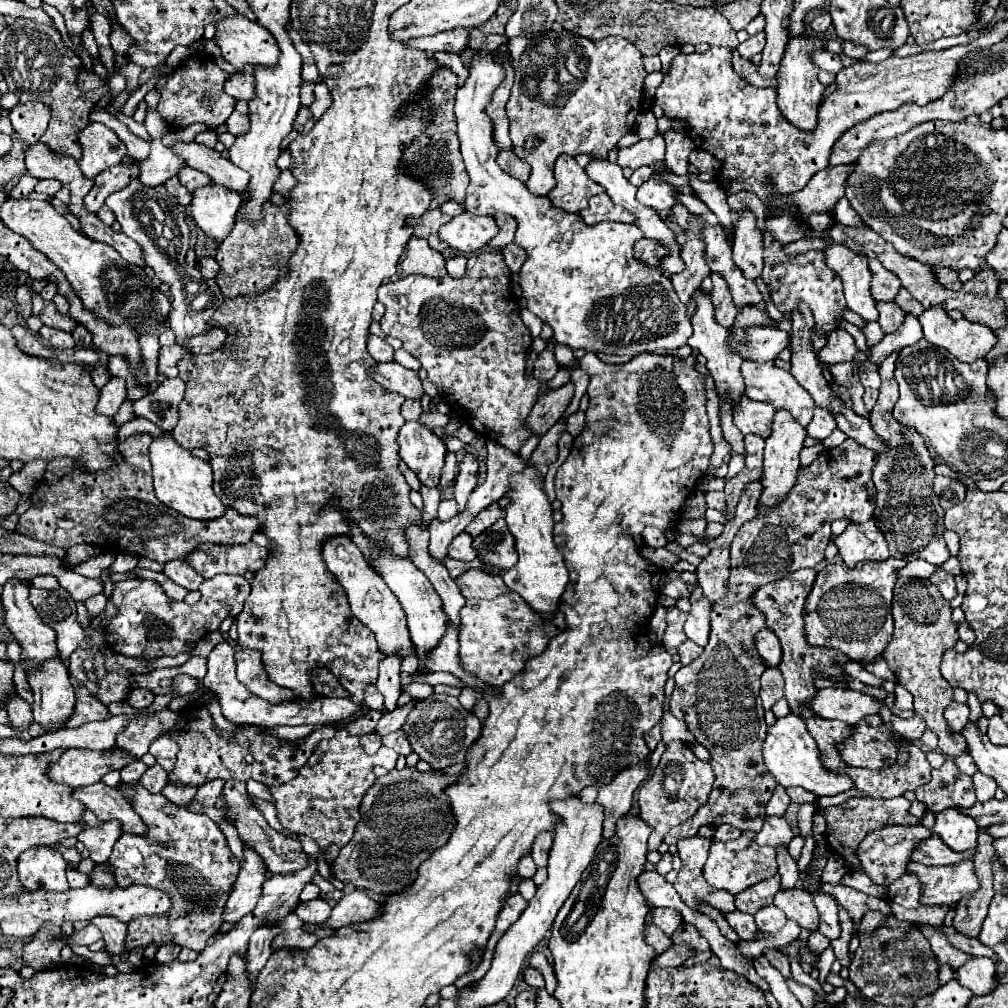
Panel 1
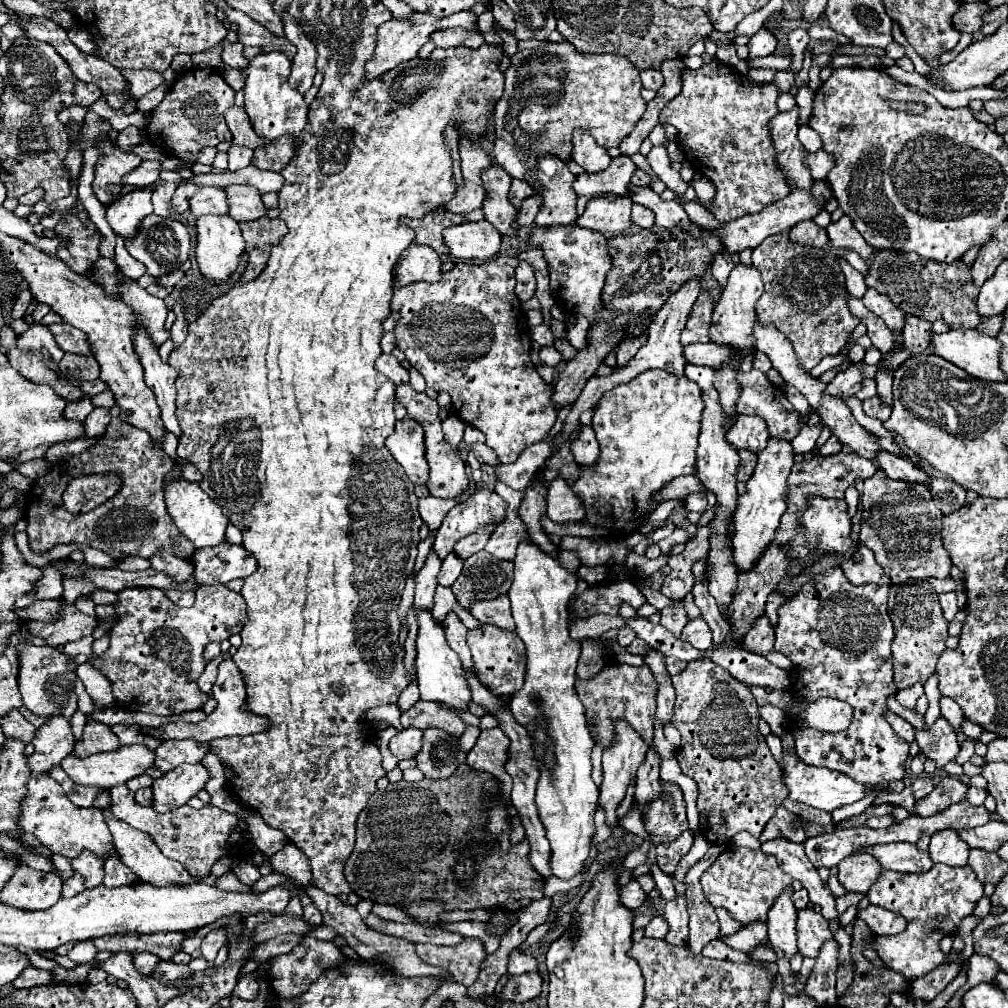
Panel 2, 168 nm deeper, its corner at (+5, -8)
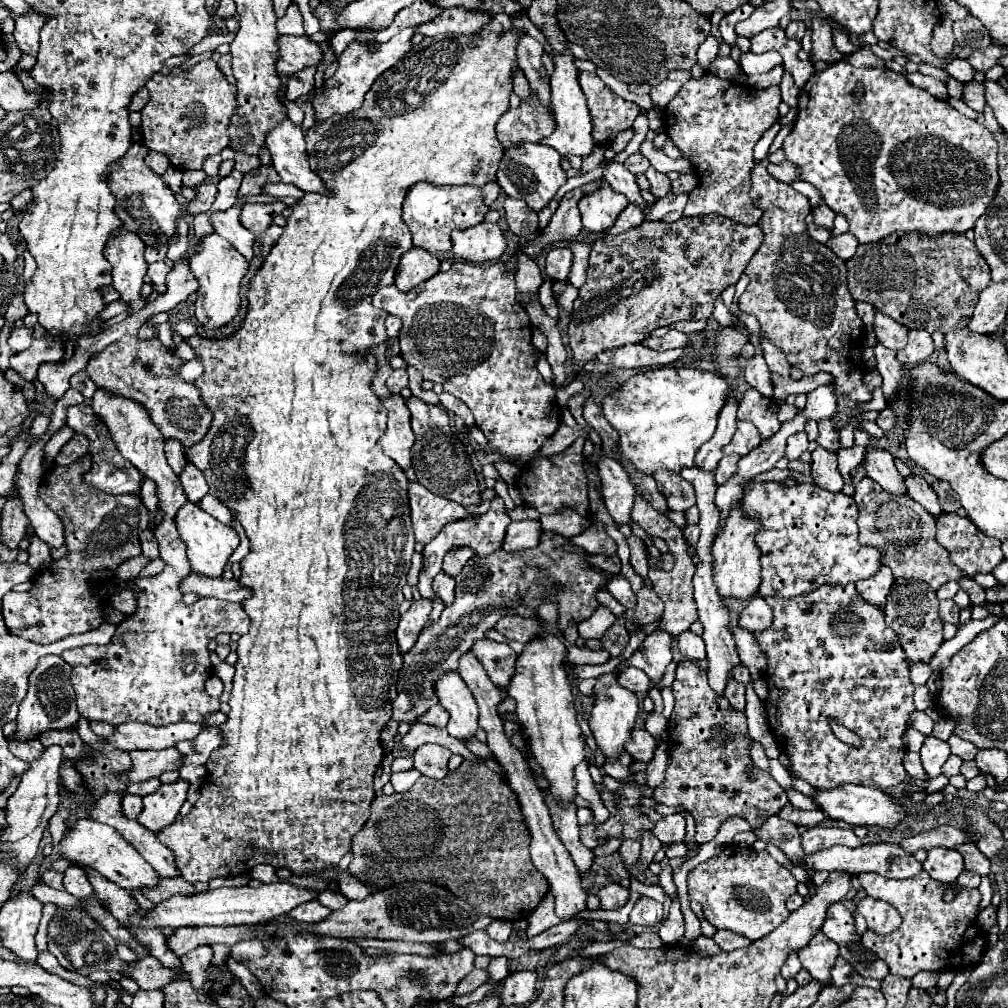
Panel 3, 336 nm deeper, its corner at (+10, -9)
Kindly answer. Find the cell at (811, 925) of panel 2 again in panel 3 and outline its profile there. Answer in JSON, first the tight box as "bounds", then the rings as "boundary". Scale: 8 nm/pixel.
{"bounds":[798,932,838,984],"boundary":[[[816,932],[812,940],[800,948],[798,952],[802,966],[812,974],[812,978],[822,980],[824,984],[830,982],[830,968],[838,956],[838,946],[826,938],[826,934]]]}

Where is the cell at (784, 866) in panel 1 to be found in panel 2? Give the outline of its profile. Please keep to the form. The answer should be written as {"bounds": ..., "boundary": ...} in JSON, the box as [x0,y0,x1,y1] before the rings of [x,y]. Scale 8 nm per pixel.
{"bounds":[767,891,797,959],"boundary":[[[783,891],[775,905],[769,911],[767,929],[769,929],[769,941],[773,949],[783,951],[787,959],[793,959],[797,949],[797,935],[795,935],[795,923],[797,923],[797,909],[791,901],[793,891]]]}

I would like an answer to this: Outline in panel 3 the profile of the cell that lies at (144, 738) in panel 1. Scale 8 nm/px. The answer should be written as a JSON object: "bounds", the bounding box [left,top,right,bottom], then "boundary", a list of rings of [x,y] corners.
{"bounds":[90,722,116,738],"boundary":[[[92,722],[90,724],[92,726],[92,730],[94,730],[94,734],[96,736],[100,736],[100,738],[112,738],[114,736],[114,732],[116,732],[116,728],[114,726],[110,726],[110,724],[106,724],[106,722]]]}

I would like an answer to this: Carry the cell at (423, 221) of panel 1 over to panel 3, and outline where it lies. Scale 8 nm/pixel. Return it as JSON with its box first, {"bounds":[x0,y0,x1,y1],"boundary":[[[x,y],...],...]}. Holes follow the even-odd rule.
{"bounds":[402,186,488,252],"boundary":[[[432,186],[432,190],[434,192],[428,192],[428,196],[422,196],[422,206],[418,210],[414,206],[414,198],[406,196],[402,220],[408,224],[408,228],[412,232],[414,246],[420,246],[430,252],[448,252],[452,246],[450,234],[454,230],[464,230],[464,228],[480,224],[484,214],[488,212],[488,208],[482,202],[480,188],[466,186],[462,190],[462,188],[454,188],[454,186]],[[440,188],[444,188],[444,190],[440,190]]]}

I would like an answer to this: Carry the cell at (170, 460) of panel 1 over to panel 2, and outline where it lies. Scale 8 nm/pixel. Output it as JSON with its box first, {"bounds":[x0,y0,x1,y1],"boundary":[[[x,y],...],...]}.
{"bounds":[165,479,229,549],"boundary":[[[185,479],[179,481],[165,481],[165,505],[167,511],[177,525],[179,533],[187,537],[195,549],[203,547],[215,547],[225,541],[225,529],[229,525],[229,519],[223,515],[223,511],[203,493],[203,489],[197,483],[187,483]]]}

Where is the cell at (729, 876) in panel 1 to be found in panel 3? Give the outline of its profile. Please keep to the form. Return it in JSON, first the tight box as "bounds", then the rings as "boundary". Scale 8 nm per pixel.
{"bounds":[688,844,796,942],"boundary":[[[732,844],[688,874],[688,894],[702,904],[704,916],[712,926],[732,930],[754,942],[788,918],[786,900],[796,894],[796,878],[766,850],[756,852],[751,847]]]}

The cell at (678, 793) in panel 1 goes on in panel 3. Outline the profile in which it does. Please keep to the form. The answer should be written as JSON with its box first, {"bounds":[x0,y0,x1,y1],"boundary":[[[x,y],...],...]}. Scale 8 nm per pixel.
{"bounds":[654,814,686,844],"boundary":[[[668,814],[664,816],[662,820],[656,822],[654,830],[656,838],[662,842],[662,844],[672,844],[672,842],[682,842],[684,836],[686,836],[686,820],[682,814]]]}

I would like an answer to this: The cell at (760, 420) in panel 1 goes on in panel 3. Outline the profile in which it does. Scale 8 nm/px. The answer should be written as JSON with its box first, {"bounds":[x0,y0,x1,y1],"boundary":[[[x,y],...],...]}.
{"bounds":[724,420,762,456],"boundary":[[[740,420],[740,422],[738,422],[738,430],[736,430],[732,442],[724,446],[724,454],[736,452],[736,454],[744,456],[744,454],[748,454],[752,448],[756,448],[756,446],[760,444],[760,440],[762,440],[762,438],[760,438],[760,432],[756,430],[756,426],[754,426],[752,422]]]}

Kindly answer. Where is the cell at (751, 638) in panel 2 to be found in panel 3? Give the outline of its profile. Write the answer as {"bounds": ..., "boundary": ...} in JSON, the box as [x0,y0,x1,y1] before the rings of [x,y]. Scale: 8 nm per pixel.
{"bounds":[738,598,772,632],"boundary":[[[754,598],[744,612],[740,614],[738,626],[748,630],[748,632],[762,632],[768,630],[772,624],[772,610],[770,606],[764,602],[764,598]]]}

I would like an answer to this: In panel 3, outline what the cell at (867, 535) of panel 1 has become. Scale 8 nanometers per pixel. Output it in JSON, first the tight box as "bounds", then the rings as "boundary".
{"bounds":[856,566,894,608],"boundary":[[[880,566],[880,570],[878,570],[872,578],[856,582],[856,588],[858,588],[858,592],[862,594],[862,598],[864,598],[866,602],[876,604],[878,608],[884,608],[886,594],[888,594],[892,582],[894,582],[892,570],[890,570],[888,566]]]}

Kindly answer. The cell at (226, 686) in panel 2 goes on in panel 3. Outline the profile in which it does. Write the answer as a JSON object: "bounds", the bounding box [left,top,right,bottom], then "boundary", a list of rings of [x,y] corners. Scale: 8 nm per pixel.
{"bounds":[108,722,206,750],"boundary":[[[128,722],[118,726],[116,734],[108,738],[120,750],[166,750],[182,740],[194,740],[206,726],[194,722],[174,722],[170,726],[150,726],[142,722]]]}

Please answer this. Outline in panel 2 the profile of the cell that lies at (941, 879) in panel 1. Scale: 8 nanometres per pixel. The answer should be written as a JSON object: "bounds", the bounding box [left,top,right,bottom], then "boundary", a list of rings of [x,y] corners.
{"bounds":[867,863,983,981],"boundary":[[[937,863],[929,873],[921,875],[881,871],[877,881],[873,883],[873,889],[869,889],[867,897],[873,905],[885,907],[907,917],[907,929],[893,937],[875,937],[873,951],[893,971],[913,981],[943,965],[939,941],[947,935],[953,935],[961,919],[973,913],[977,901],[983,897],[983,883],[977,881],[975,873],[969,867],[949,867]]]}

